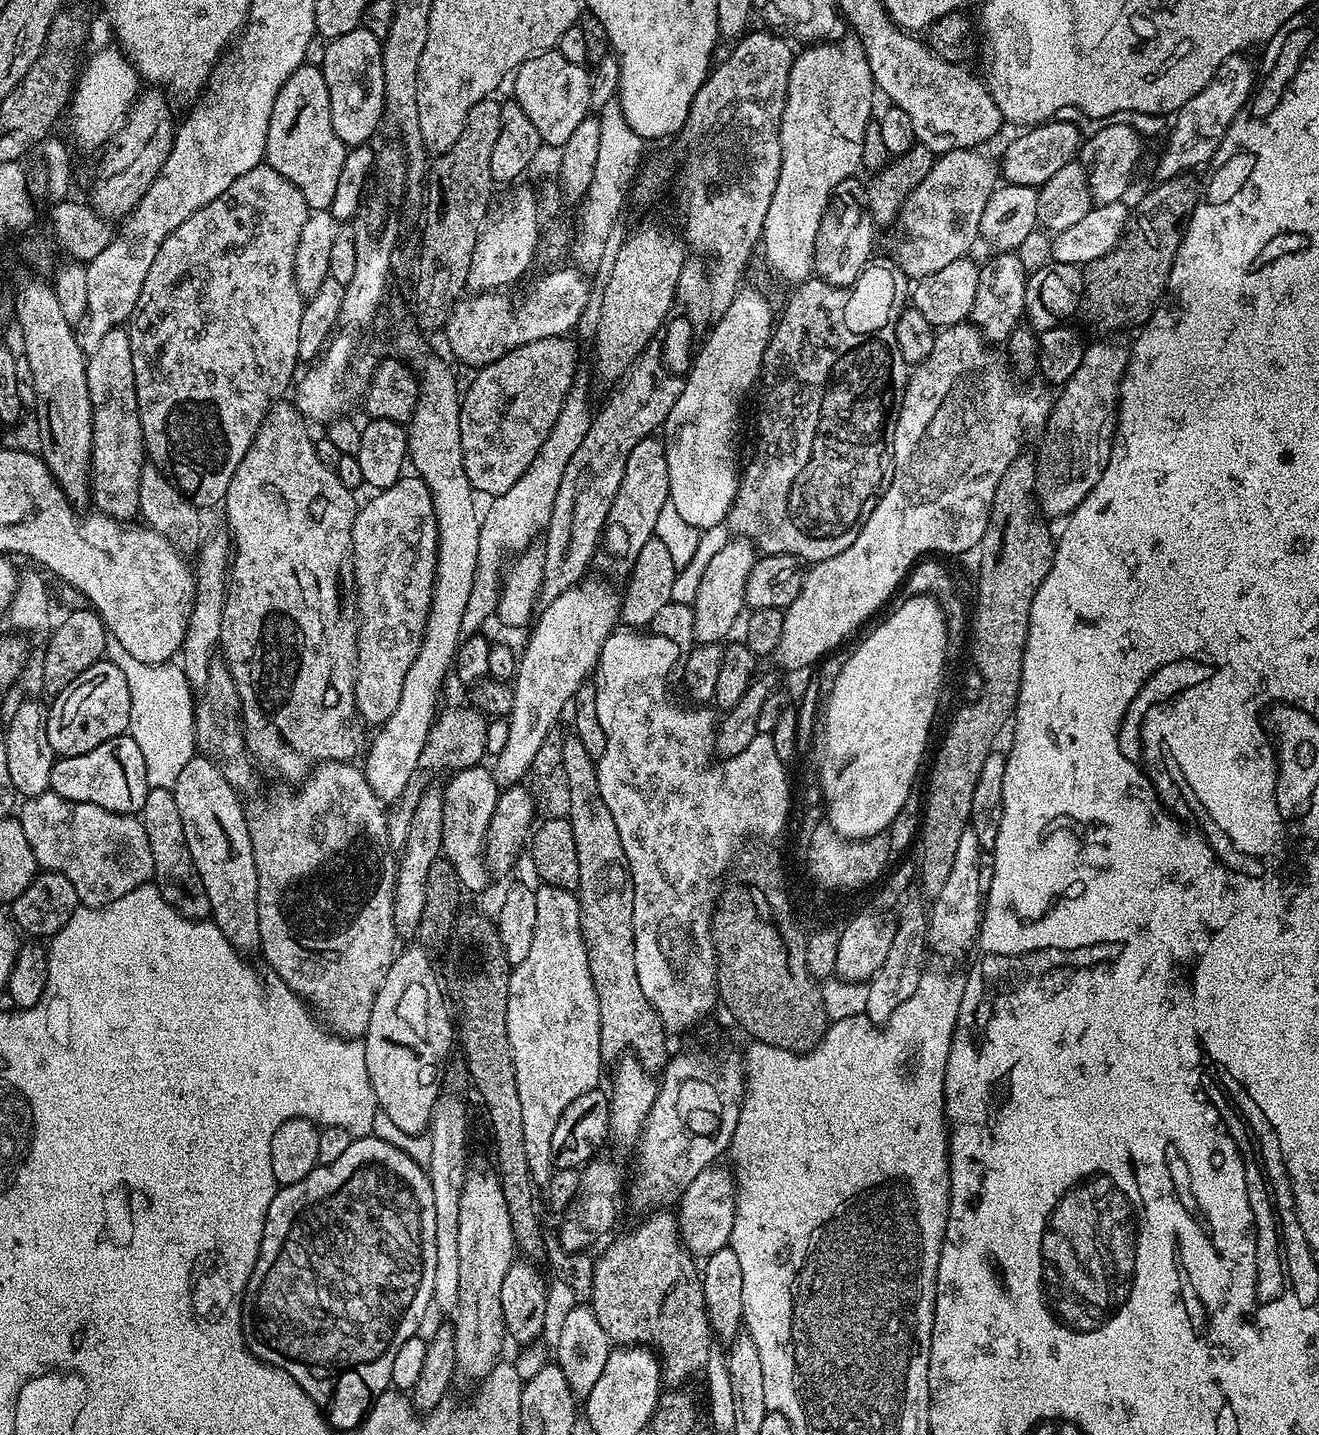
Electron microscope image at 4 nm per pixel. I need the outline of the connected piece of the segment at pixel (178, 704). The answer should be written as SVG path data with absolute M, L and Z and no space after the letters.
M105 633L103 657L122 671L130 691L130 722L127 733L138 744L151 788L175 787L183 767L196 754L195 701L191 684L179 663L146 663L131 657L114 635Z

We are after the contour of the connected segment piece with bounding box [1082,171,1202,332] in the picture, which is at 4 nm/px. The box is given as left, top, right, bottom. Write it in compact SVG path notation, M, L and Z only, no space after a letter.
M1191 171L1181 172L1179 176L1159 181L1131 209L1127 231L1120 237L1120 243L1110 254L1093 261L1083 269L1084 289L1082 308L1092 315L1092 320L1100 328L1108 332L1116 332L1119 328L1128 328L1131 324L1140 326L1156 311L1161 303L1160 295L1168 292L1170 270L1174 266L1174 258L1180 249L1182 225L1192 217L1192 211L1202 195L1202 180Z

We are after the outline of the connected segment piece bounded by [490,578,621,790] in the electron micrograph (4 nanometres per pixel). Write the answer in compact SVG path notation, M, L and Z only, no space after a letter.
M585 578L575 584L570 590L558 594L558 598L547 601L543 605L544 613L535 617L531 625L532 633L528 636L528 645L524 652L519 653L516 674L512 689L514 690L514 706L507 716L509 733L506 746L502 752L494 756L496 765L491 765L490 771L496 780L497 789L503 790L519 785L525 775L529 775L534 760L538 754L546 734L550 734L557 727L556 719L564 712L564 707L572 700L572 695L580 688L584 679L593 675L596 663L600 657L602 646L606 638L617 627L620 619L621 593L608 580L591 580Z

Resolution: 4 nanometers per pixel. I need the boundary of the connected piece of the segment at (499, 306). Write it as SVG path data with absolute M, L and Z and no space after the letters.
M575 267L559 268L552 270L557 272L542 277L517 308L500 290L477 292L457 299L446 323L449 350L472 370L479 370L518 346L551 336L567 337L568 331L583 318L588 308L588 284L584 281L583 271Z

